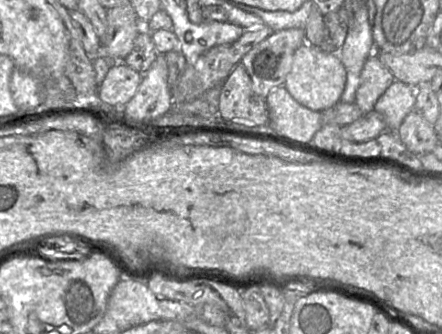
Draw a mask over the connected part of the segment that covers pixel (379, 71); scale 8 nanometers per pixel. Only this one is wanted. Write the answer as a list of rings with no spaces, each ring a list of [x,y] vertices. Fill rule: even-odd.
[[[375,50],[365,61],[355,103],[363,115],[374,110],[379,97],[394,82],[390,70],[382,64]]]

